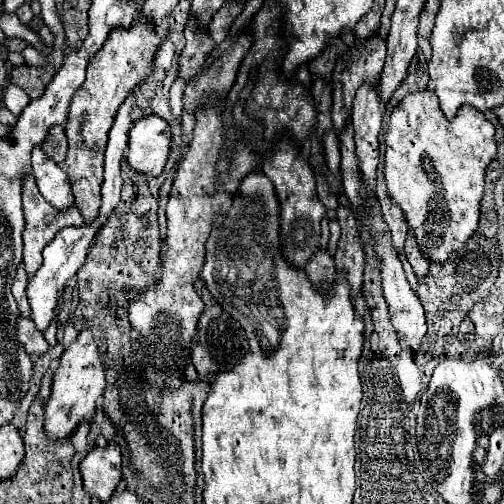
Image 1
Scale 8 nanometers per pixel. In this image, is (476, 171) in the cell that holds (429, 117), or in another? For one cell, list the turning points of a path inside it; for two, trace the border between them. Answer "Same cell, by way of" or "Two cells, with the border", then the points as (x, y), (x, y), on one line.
Same cell, by way of (450, 154), (467, 162)

